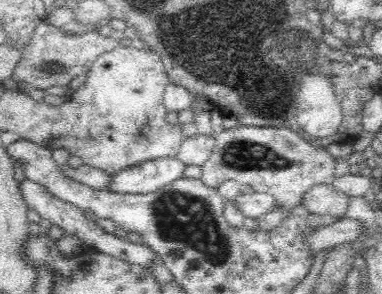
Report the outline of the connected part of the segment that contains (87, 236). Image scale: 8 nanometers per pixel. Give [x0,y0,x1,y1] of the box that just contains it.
[16,177,155,269]

